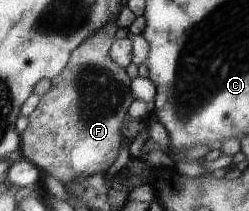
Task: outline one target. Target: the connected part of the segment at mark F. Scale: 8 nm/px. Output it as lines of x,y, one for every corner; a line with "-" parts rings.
116,17
109,19
102,29
94,32
86,41
72,53
70,62
51,80
48,92
41,95
36,108
29,115
28,127
22,132
22,157
38,166
44,173
53,175
64,185
80,176
86,177
98,172
106,173
107,169
118,157
118,143
120,139
120,127
123,126
128,105
132,103
130,93
130,77
124,69
120,69
109,51
116,41
117,27

